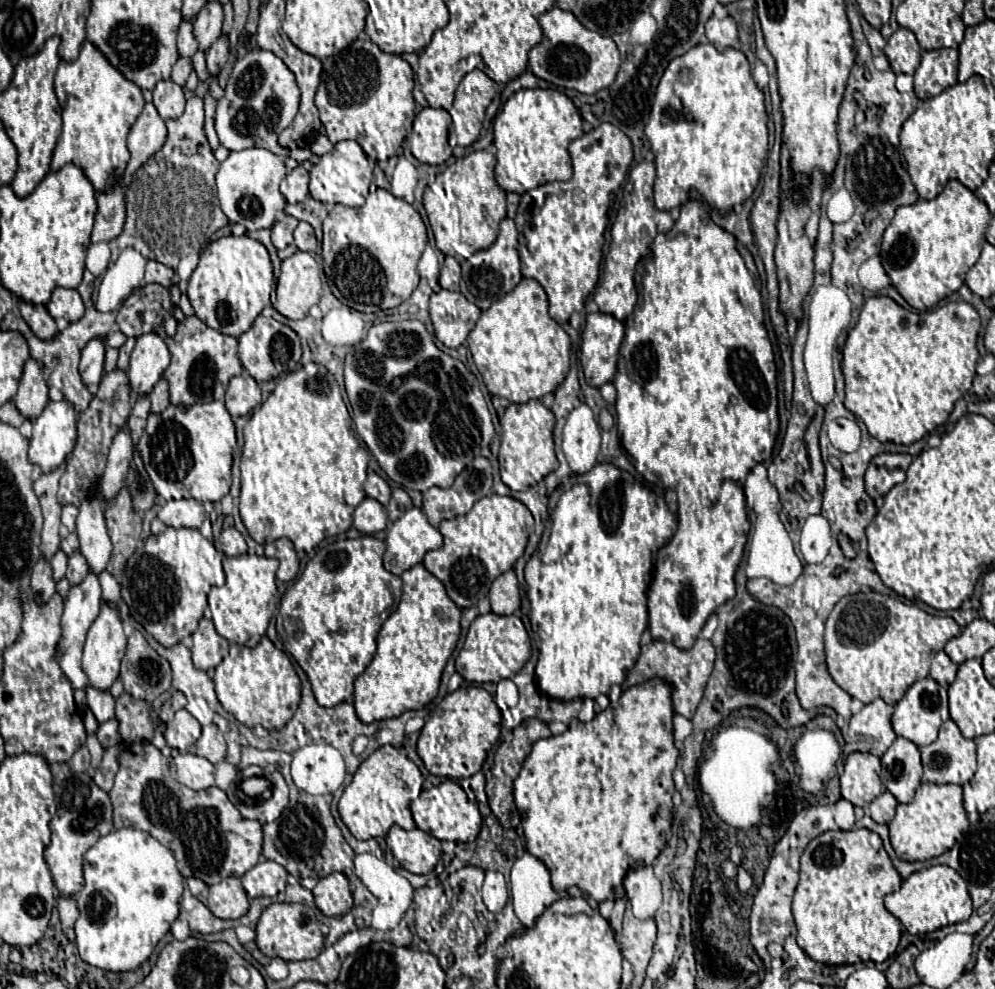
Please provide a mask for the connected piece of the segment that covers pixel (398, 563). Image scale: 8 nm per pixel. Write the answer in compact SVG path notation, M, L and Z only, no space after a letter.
M413 507L387 529L385 543L387 551L383 555L383 565L393 575L401 575L421 563L427 551L439 549L443 545L443 537L427 521L427 515Z

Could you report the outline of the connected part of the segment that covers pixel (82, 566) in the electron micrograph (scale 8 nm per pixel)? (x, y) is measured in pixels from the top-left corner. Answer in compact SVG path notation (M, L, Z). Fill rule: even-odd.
M75 553L75 555L71 555L69 557L69 567L67 567L67 581L69 581L69 585L73 587L73 585L79 585L85 577L87 577L87 573L89 573L89 567L87 567L87 561L83 559L83 555L81 553Z

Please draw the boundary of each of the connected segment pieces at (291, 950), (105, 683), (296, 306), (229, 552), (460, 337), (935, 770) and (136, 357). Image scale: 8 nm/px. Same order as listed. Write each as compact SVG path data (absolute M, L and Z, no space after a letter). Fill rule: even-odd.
M271 903L261 913L261 919L257 923L257 947L267 957L281 957L285 961L303 961L303 959L315 959L315 955L323 949L323 933L321 923L317 921L311 907L301 903Z
M103 603L99 617L95 619L95 623L91 625L91 629L87 633L87 641L85 641L85 649L83 649L83 671L85 671L91 687L101 689L101 691L111 689L111 685L119 677L119 667L121 667L121 659L125 655L125 645L127 645L127 637L123 633L119 613L113 607L109 607L107 603Z
M297 251L281 263L281 275L277 279L277 303L275 309L287 319L305 319L309 309L321 299L321 267L311 253Z
M229 527L219 535L219 547L227 557L239 557L247 553L247 543L235 527Z
M441 289L431 295L429 315L435 327L435 337L451 349L457 349L465 343L469 331L481 317L481 311L475 303L469 303L461 293L451 293Z
M951 719L939 729L937 741L919 751L923 761L923 781L927 783L963 785L975 773L975 741L965 739Z
M147 333L137 337L135 349L131 353L131 365L127 369L129 385L133 397L149 395L163 371L169 365L169 349L157 333Z

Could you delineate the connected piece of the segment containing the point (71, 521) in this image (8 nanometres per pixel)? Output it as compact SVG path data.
M67 505L67 507L63 507L63 515L61 515L61 521L63 521L63 525L67 525L67 529L69 529L69 533L73 533L75 531L75 519L77 519L77 507L73 507L73 505Z

